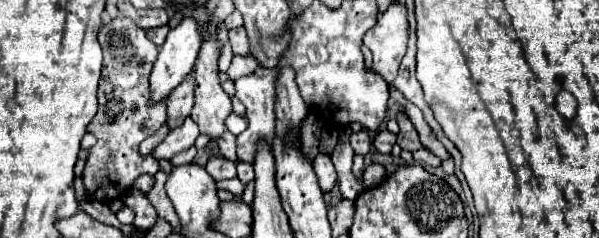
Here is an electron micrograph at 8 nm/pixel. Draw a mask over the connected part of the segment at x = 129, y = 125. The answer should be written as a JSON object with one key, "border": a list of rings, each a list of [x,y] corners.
{"border":[[[118,16],[100,28],[98,42],[104,52],[104,66],[98,88],[98,112],[88,124],[88,132],[92,132],[98,142],[90,148],[82,178],[88,198],[110,204],[116,198],[124,198],[138,176],[154,176],[158,172],[156,158],[152,154],[142,156],[138,146],[166,122],[166,100],[150,100],[148,74],[158,58],[158,50],[140,26],[130,18]]]}

